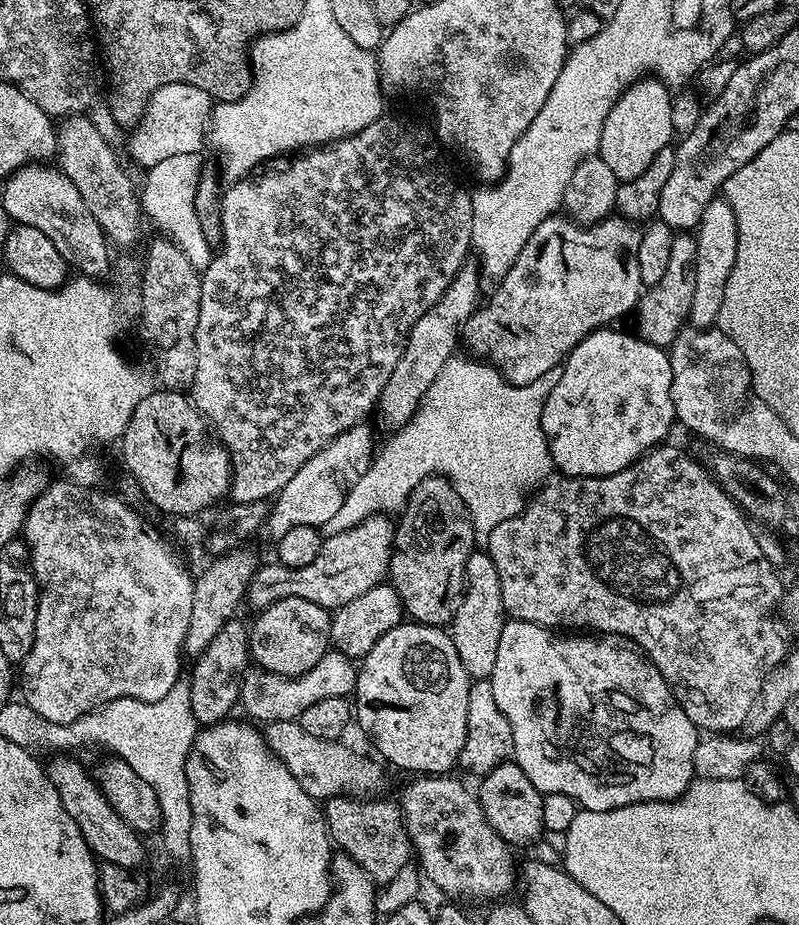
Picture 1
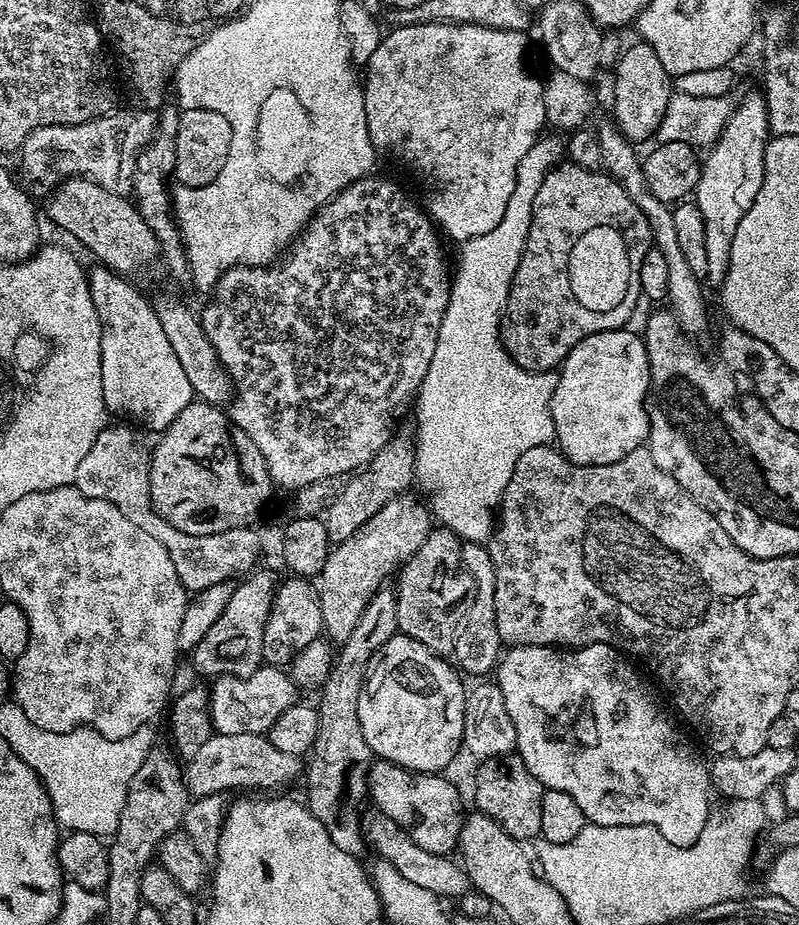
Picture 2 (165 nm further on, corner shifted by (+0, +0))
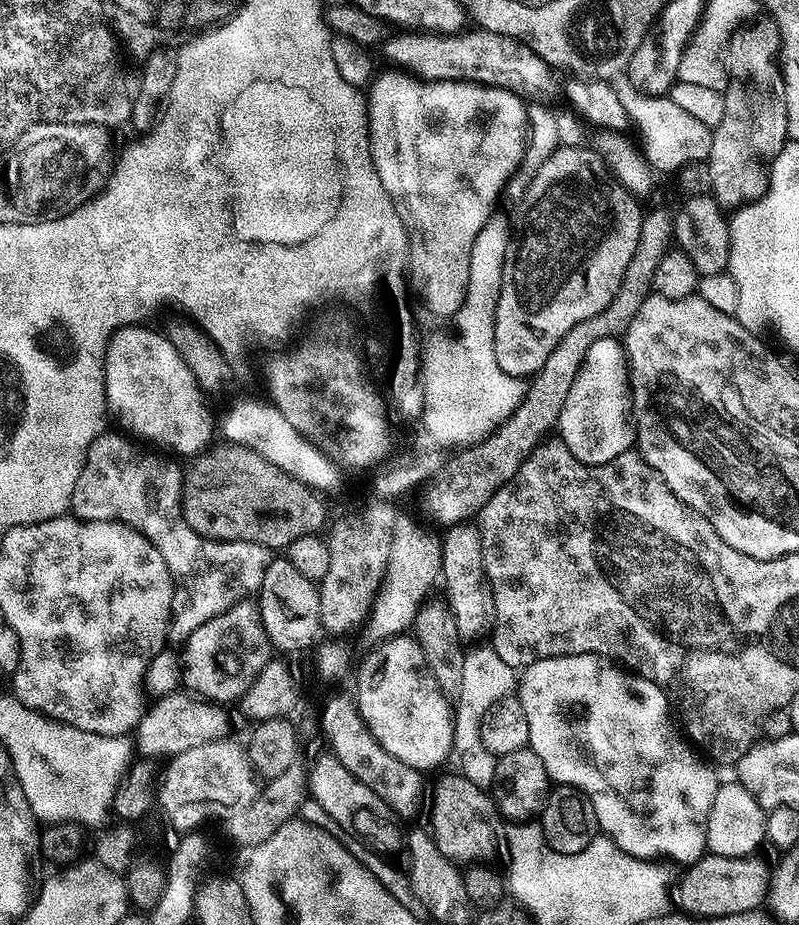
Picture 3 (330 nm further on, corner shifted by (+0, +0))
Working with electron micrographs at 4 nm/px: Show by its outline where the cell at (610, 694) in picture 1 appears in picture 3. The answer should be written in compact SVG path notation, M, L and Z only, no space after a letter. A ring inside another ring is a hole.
M574 654L573 656L555 656L539 660L523 669L518 680L518 695L522 702L522 710L526 710L526 722L530 722L528 747L534 750L534 754L538 754L538 758L542 758L542 766L546 766L549 781L560 786L576 788L587 796L588 801L594 806L594 814L600 823L599 831L603 835L614 841L623 852L636 856L639 860L656 862L664 858L660 856L669 856L670 859L677 860L680 866L687 866L695 864L701 856L705 855L707 818L714 803L715 792L719 790L721 781L716 780L715 770L717 771L717 769L711 763L705 762L703 759L696 760L697 753L690 747L689 741L678 731L677 725L670 715L668 695L657 684L650 682L645 676L633 674L631 671L617 666L613 661L603 656Z

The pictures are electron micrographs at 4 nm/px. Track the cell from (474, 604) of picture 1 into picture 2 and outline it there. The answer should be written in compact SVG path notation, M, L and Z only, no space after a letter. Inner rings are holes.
M465 543L460 553L464 559L464 568L474 578L476 597L474 606L470 606L470 614L460 626L456 635L456 645L452 651L454 664L465 677L484 678L499 665L502 655L502 641L498 634L498 622L494 614L494 562L490 562L490 554L484 544Z

